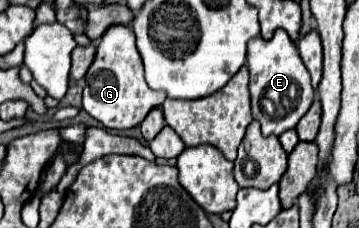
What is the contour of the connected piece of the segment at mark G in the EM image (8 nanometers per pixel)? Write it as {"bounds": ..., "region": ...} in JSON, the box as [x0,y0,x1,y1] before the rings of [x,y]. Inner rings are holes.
{"bounds":[83,24,165,130],"region":[[[113,24],[107,28],[107,32],[99,38],[95,60],[85,78],[87,84],[83,90],[83,108],[107,128],[127,130],[139,126],[147,112],[161,106],[165,100],[165,94],[151,90],[143,78],[143,60],[139,58],[131,26]]]}

